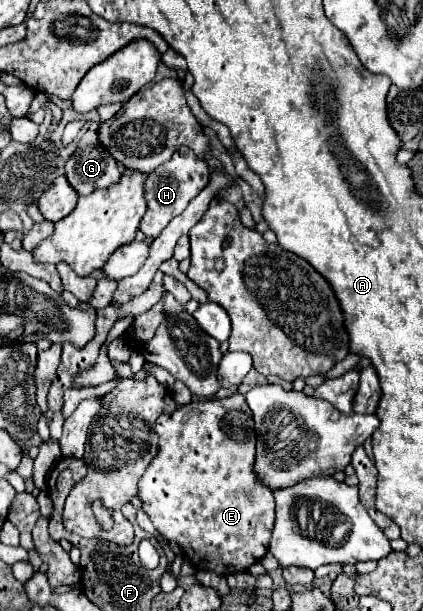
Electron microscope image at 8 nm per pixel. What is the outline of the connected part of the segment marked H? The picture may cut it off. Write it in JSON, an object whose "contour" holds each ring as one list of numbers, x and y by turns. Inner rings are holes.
{"contour":[[178,148,178,152,174,152,174,156,166,164,160,164,154,172,146,174,146,214,140,220,140,232,150,240,158,238,160,232,168,226,168,222,180,212,184,212,188,202,208,184,208,180,208,164,198,158,190,148]]}

